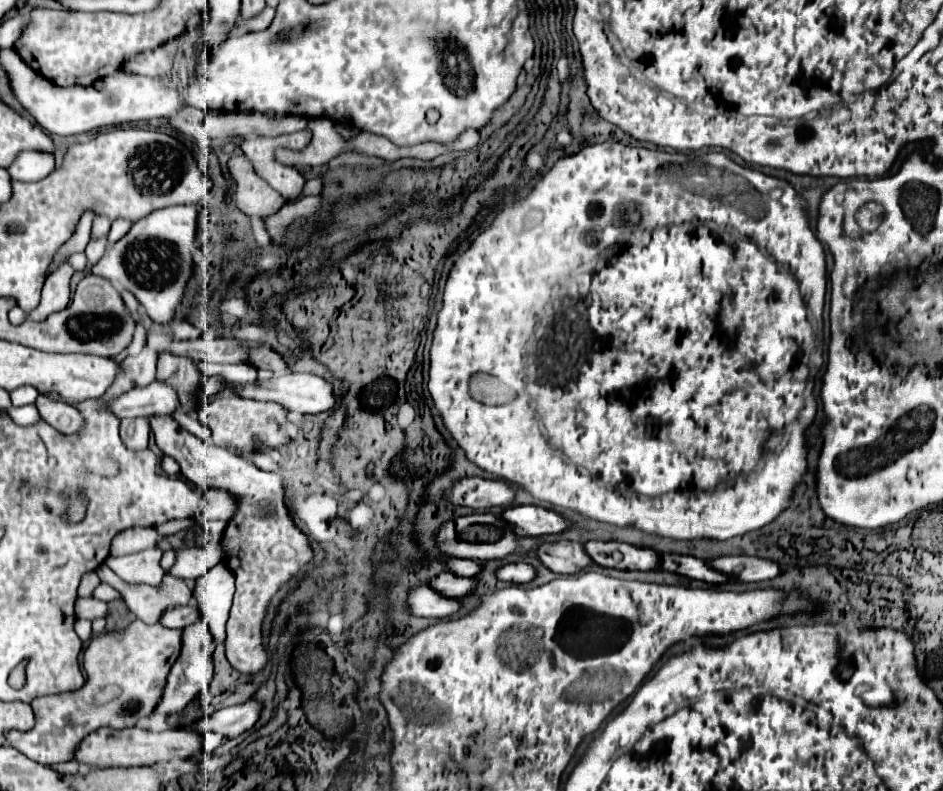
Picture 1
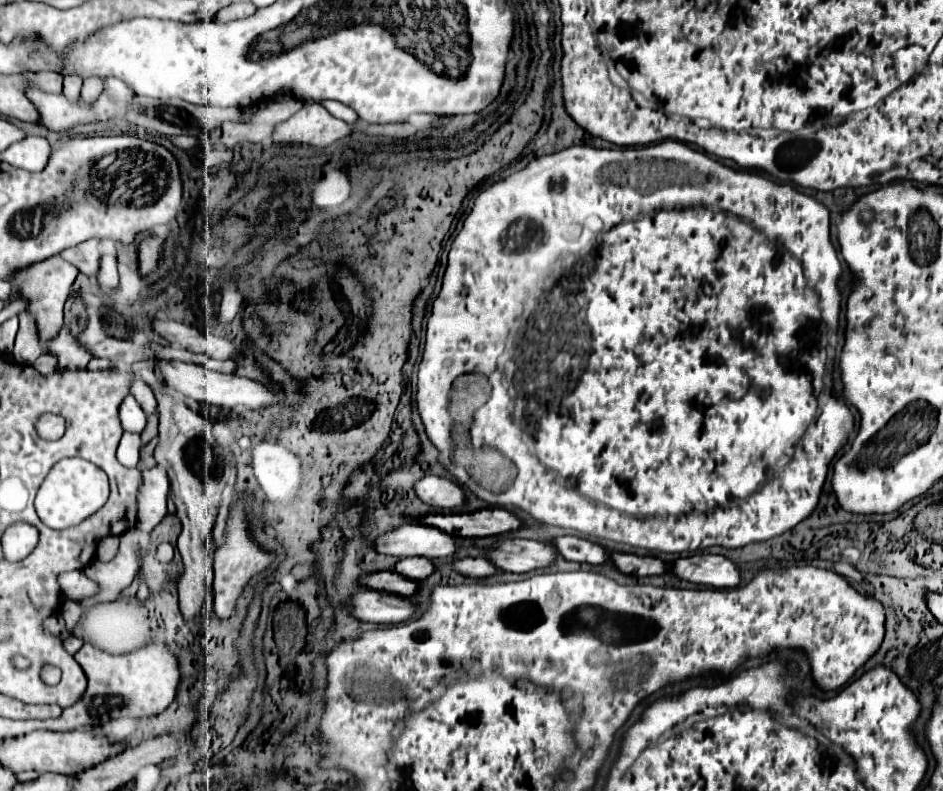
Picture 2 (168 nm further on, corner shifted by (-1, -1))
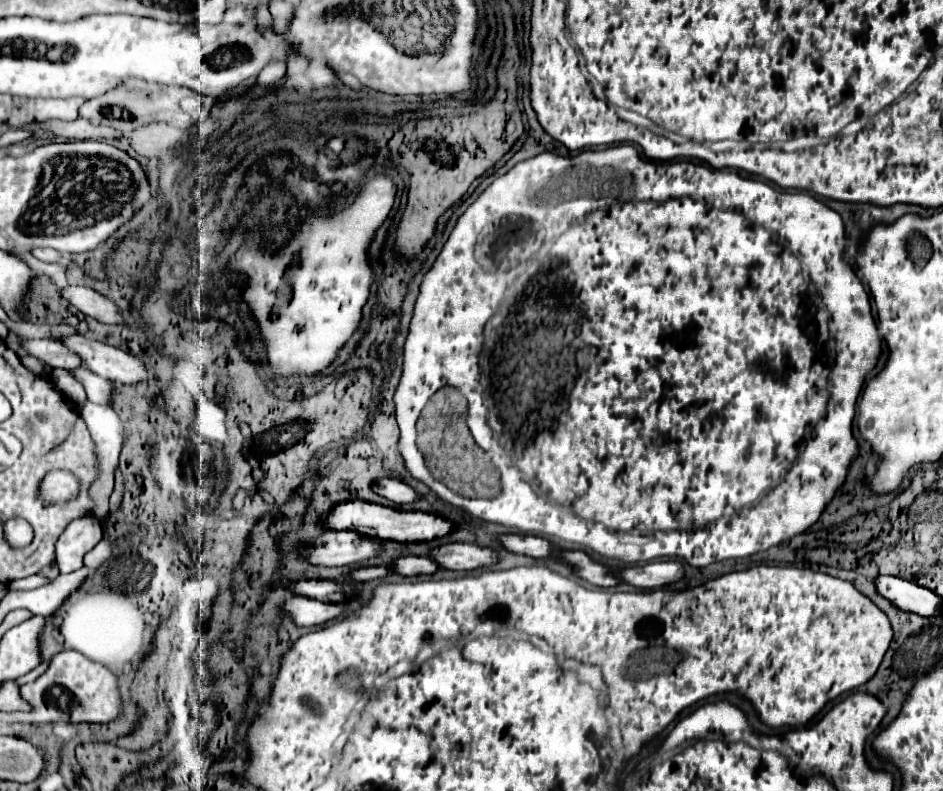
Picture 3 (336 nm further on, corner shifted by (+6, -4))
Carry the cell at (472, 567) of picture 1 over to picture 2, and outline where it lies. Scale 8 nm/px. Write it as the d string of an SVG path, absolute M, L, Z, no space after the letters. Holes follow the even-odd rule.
M407 557L407 559L397 561L391 571L395 571L397 575L401 575L405 579L419 581L419 579L425 579L427 575L431 575L433 569L435 567L433 567L433 563L429 559L423 559L423 557Z

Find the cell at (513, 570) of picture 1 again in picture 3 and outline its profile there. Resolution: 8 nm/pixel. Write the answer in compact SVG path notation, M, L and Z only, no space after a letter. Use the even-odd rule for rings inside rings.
M406 556L406 558L398 558L392 564L392 570L396 570L398 574L404 574L404 576L418 576L418 574L436 574L438 570L444 570L444 568L430 558Z

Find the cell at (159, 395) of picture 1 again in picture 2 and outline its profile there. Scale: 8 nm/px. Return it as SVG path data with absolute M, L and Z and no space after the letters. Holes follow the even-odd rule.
M130 395L124 398L119 407L119 419L123 431L129 433L141 433L147 423L143 409L135 403L135 399Z

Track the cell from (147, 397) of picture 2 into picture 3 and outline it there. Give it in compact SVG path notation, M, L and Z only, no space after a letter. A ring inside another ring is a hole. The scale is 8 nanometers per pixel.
M76 368L72 372L84 384L90 402L94 402L94 404L108 404L108 406L114 402L114 390L116 390L116 386L114 386L112 380L100 378L98 374L90 372L88 368Z

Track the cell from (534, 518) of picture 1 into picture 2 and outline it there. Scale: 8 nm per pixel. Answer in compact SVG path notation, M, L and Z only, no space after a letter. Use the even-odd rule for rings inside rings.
M481 509L473 513L429 513L419 519L421 525L437 527L455 537L487 537L519 529L521 521L505 509Z

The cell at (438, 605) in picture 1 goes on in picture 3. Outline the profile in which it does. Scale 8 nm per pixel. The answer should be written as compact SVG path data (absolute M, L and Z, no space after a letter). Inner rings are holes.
M292 596L284 602L284 610L290 614L290 618L298 626L316 626L330 620L336 620L344 614L342 604L332 602L320 602L306 596Z

